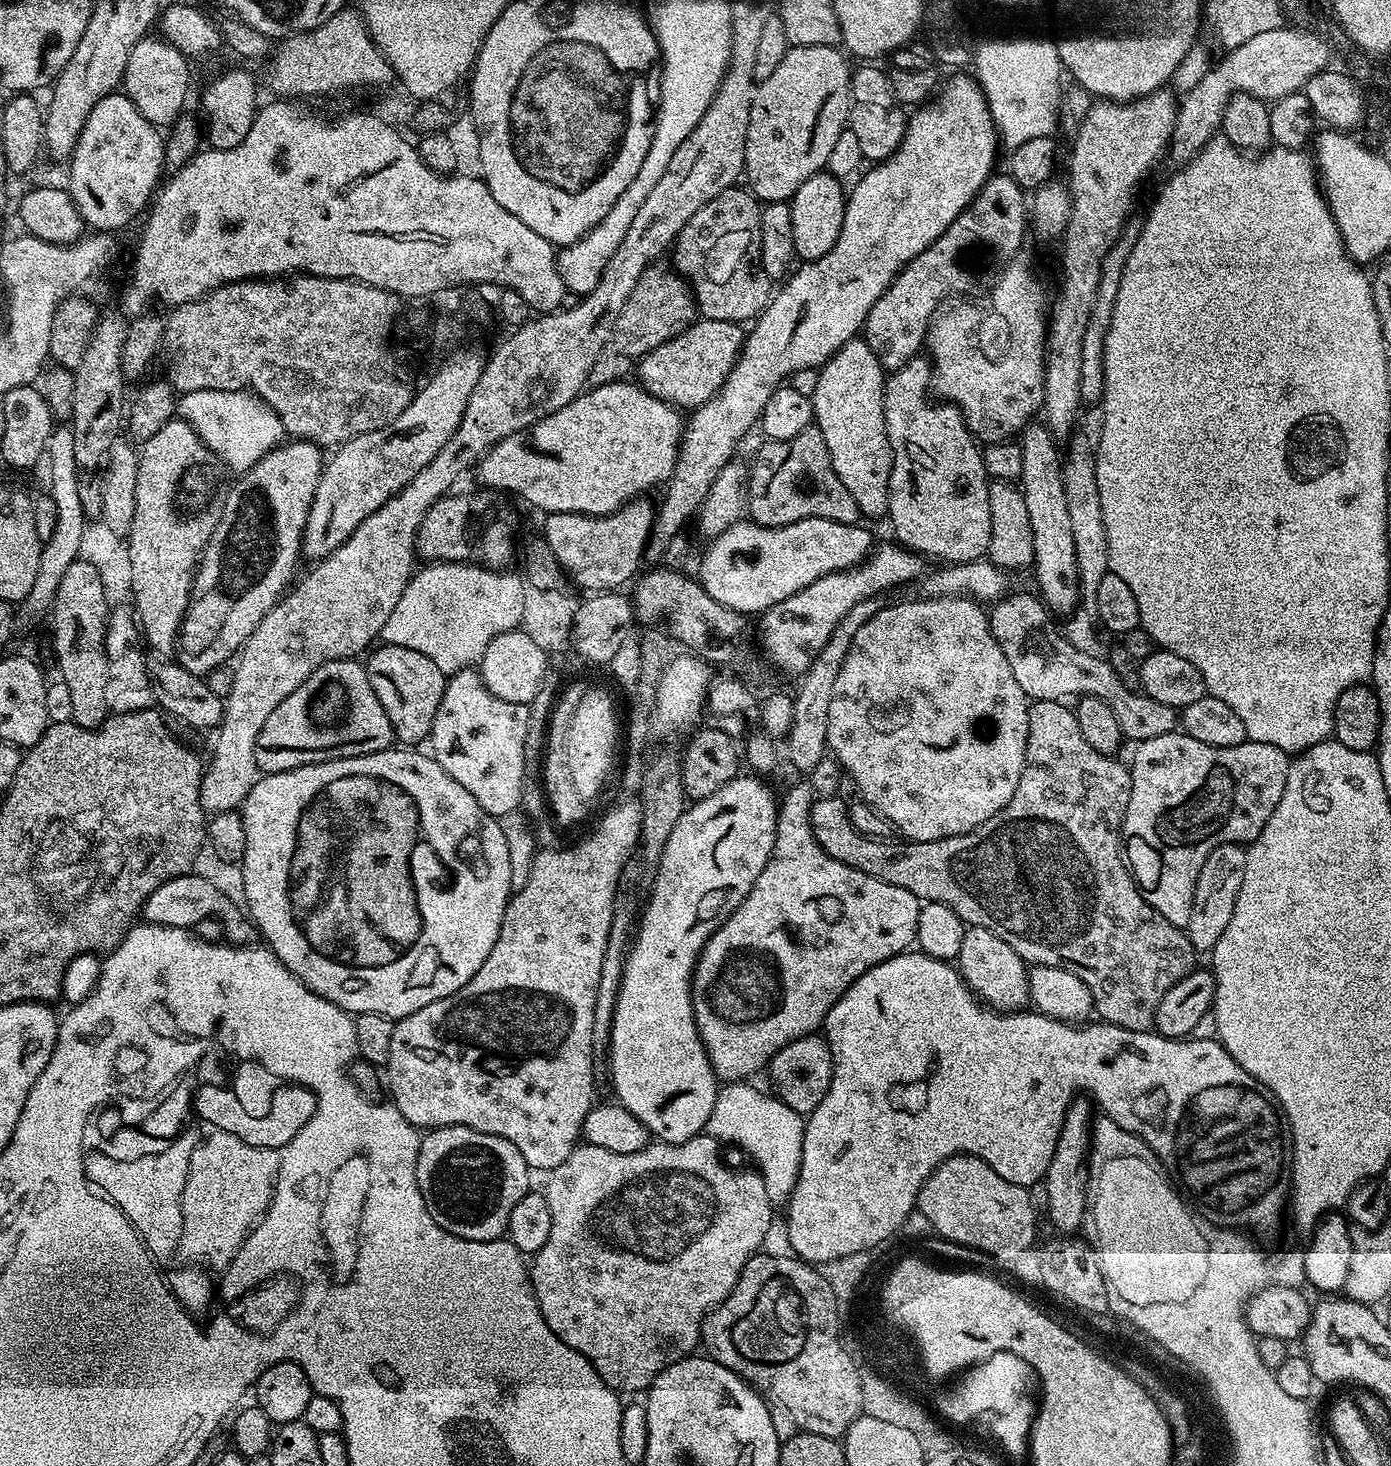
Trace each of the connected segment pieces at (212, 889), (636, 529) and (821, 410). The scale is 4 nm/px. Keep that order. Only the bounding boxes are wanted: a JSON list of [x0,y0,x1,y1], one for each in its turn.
[[142,874,258,946],[542,498,654,594],[812,338,892,517]]

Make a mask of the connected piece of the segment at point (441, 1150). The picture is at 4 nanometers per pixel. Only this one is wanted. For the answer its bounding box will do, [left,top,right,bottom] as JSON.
[416,1126,530,1242]

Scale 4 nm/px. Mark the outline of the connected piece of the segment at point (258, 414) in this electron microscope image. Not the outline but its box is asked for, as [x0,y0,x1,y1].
[178,390,286,474]

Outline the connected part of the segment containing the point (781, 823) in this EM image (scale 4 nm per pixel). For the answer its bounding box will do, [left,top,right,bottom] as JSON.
[692,788,921,1082]

